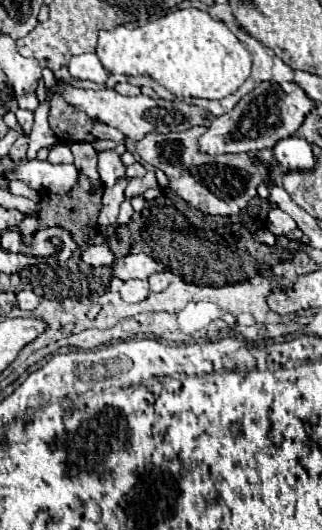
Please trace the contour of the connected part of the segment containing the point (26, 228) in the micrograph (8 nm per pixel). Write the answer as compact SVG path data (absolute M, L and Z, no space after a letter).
M25 217L25 219L21 221L19 229L21 229L23 239L25 239L25 241L29 241L29 239L35 235L35 231L39 229L39 221L37 221L35 217Z

